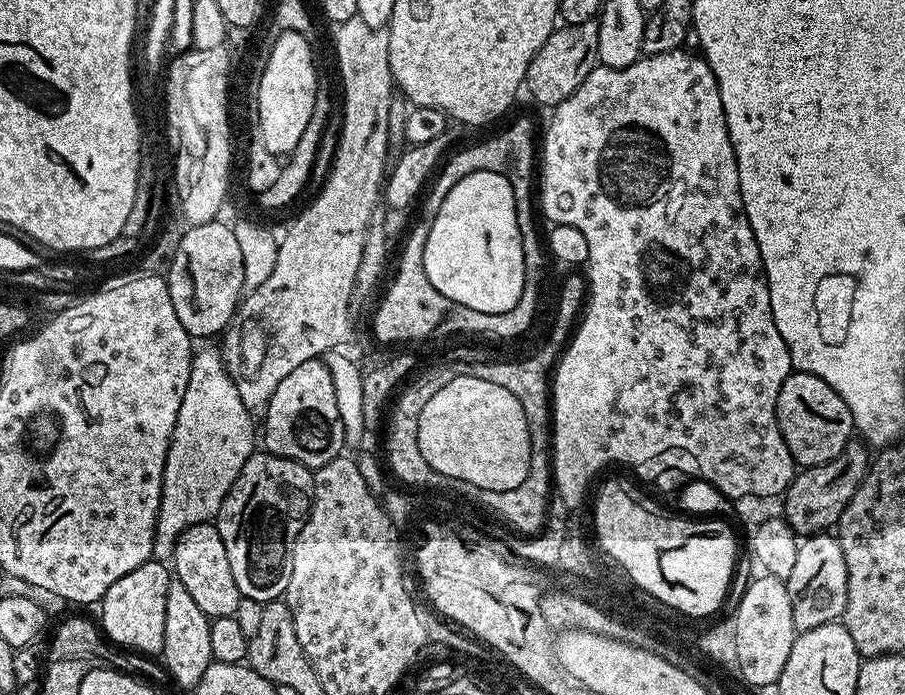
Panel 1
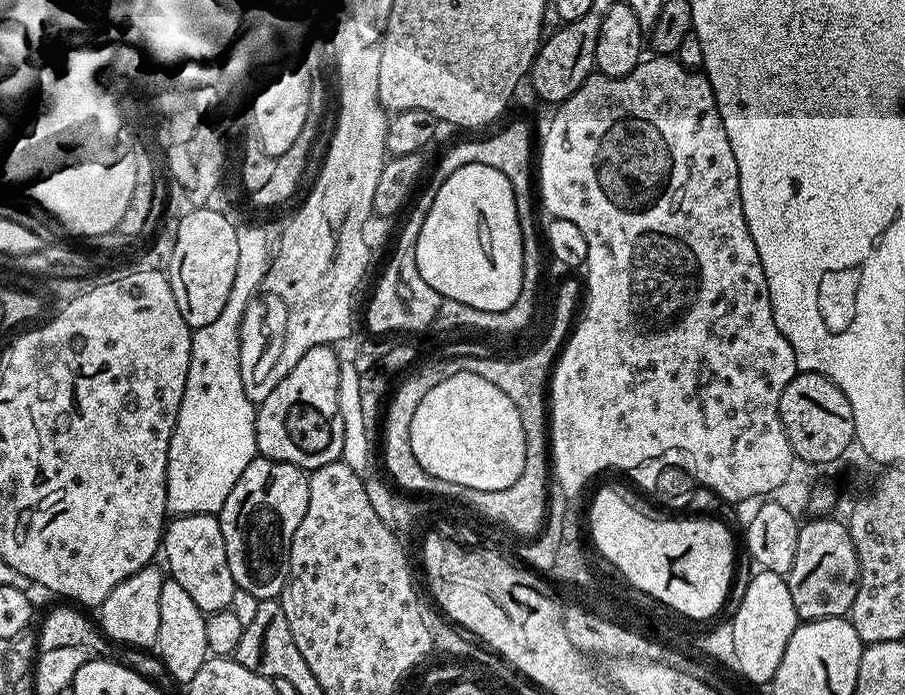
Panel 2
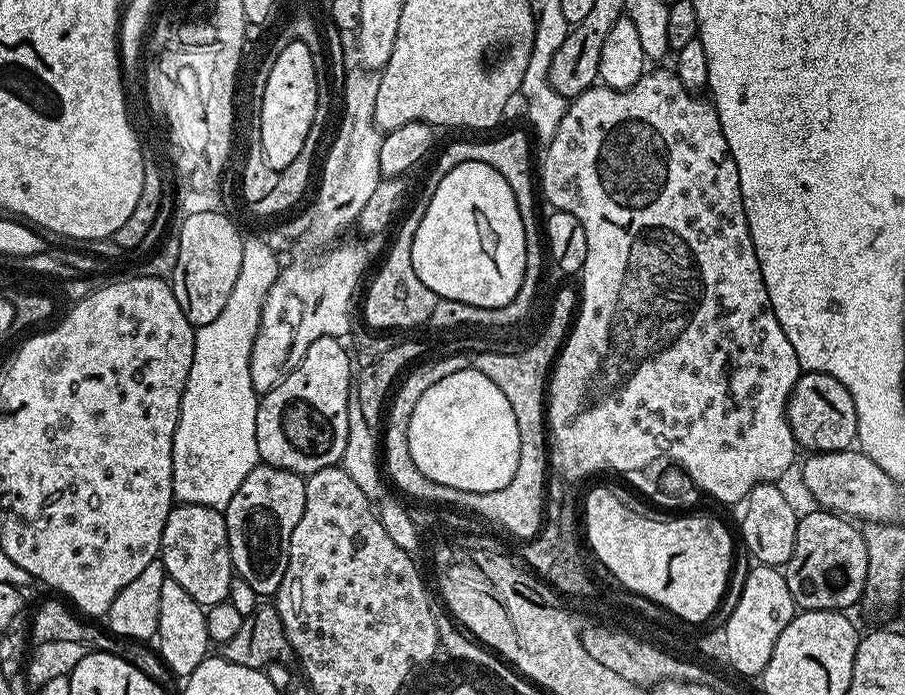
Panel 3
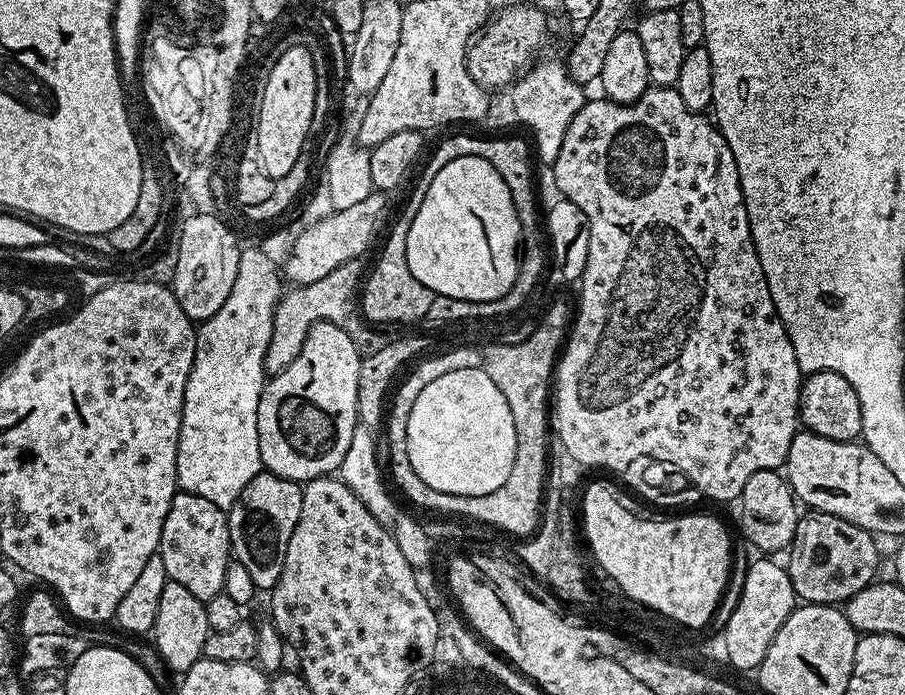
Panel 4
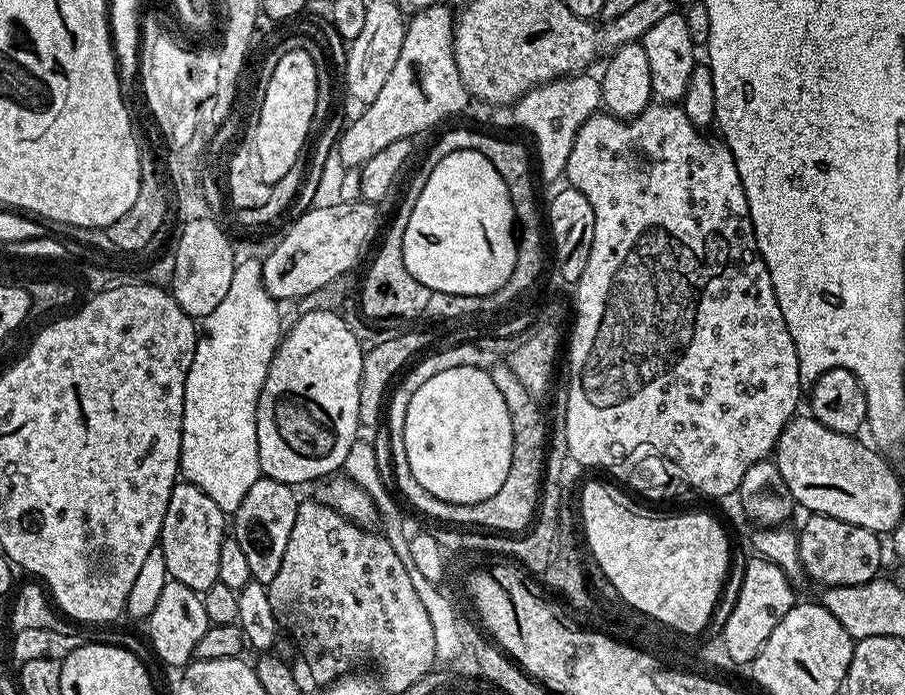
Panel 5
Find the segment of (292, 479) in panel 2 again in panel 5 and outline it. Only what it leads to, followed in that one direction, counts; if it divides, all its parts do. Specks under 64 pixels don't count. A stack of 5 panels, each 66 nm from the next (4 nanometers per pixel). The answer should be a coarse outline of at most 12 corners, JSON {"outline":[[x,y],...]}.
{"outline":[[261,476],[234,513],[253,581],[274,582],[297,489]]}

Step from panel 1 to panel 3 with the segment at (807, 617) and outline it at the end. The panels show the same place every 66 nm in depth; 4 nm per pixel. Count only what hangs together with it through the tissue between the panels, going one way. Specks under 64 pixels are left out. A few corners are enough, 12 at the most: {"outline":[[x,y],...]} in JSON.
{"outline":[[851,519],[796,522],[782,571],[797,609],[861,603],[868,554]]}

